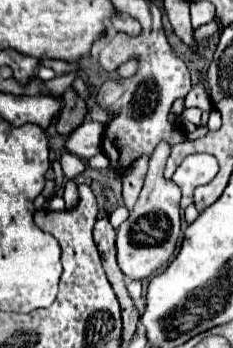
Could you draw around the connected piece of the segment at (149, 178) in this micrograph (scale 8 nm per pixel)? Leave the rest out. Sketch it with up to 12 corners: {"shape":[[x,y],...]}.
{"shape":[[152,152],[138,202],[118,228],[118,266],[144,280],[174,254],[180,188]]}

